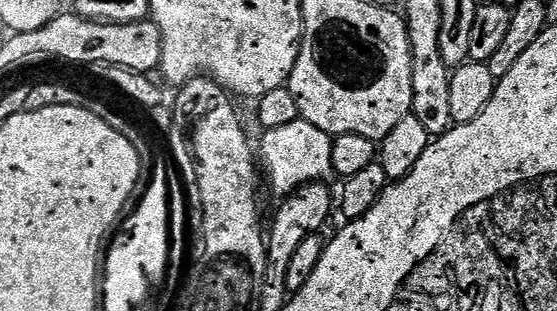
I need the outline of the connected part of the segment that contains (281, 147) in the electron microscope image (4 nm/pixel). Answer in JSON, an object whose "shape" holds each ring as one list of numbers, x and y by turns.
{"shape":[[303,118,295,120,288,126,278,126,267,129,262,135,262,142,258,144,264,156,264,164,270,174,273,190,277,197,284,197,289,192,295,192,302,185,321,181,324,176,330,176,333,158,333,137,328,132,318,129,313,123]]}

